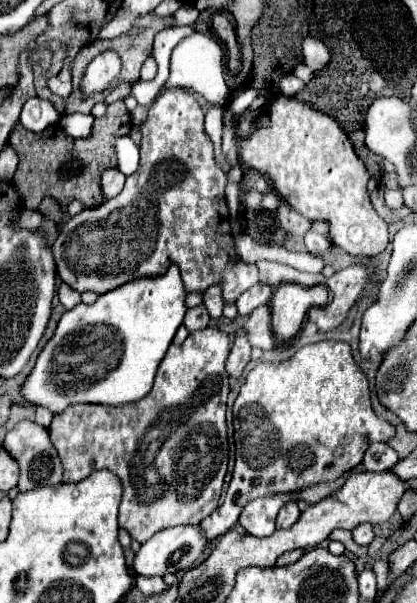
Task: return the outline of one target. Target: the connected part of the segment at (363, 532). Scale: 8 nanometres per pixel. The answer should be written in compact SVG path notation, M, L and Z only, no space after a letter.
M362 523L352 531L352 535L358 545L370 545L374 539L374 527L370 523Z

